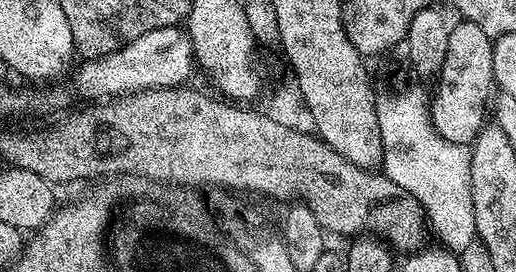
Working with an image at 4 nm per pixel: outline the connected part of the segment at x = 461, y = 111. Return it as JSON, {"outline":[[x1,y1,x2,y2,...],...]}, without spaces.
{"outline":[[466,21,463,26,454,25,450,29,449,48,447,48,447,56,445,63,443,63,441,73,438,77,437,94,431,100,430,112,433,118,433,124,436,129,448,141,459,142,460,144,474,143,485,126,487,118,487,111,489,108,489,101,493,92,493,40,484,34,483,30,479,29,479,26,475,26,474,23]]}

